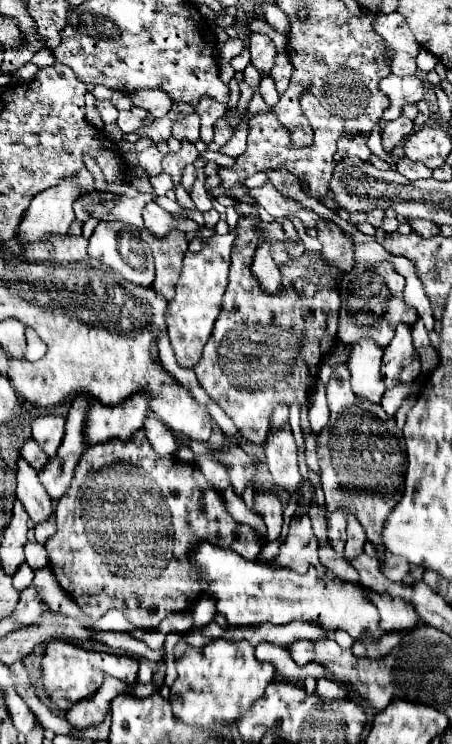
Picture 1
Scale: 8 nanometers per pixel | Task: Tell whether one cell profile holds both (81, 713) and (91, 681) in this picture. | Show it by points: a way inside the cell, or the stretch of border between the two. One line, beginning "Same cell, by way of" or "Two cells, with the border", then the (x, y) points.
Two cells, with the border (64, 712), (75, 706), (75, 703), (82, 702), (83, 699), (94, 695), (101, 688), (106, 676), (119, 679)

